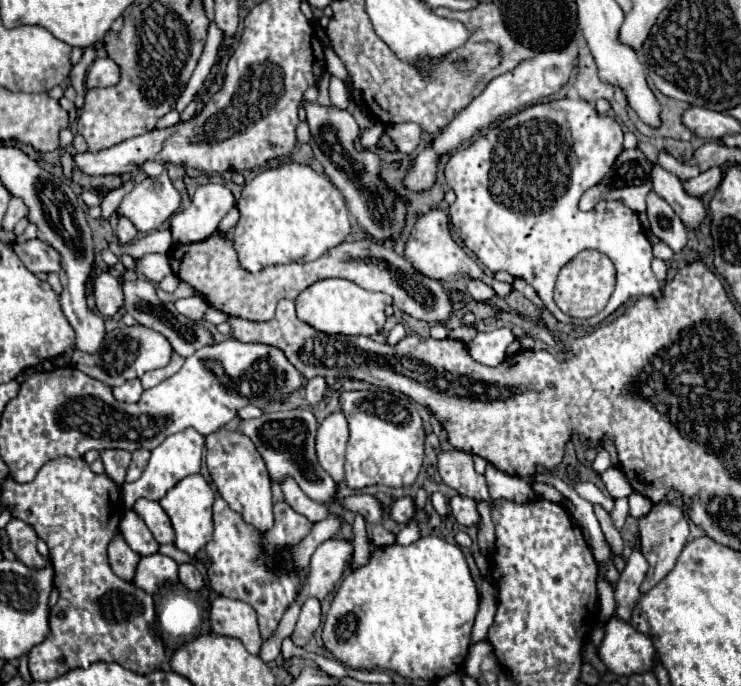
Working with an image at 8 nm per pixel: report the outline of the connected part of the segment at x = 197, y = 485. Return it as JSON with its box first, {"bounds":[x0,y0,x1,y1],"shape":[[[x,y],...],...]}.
{"bounds":[160,474,214,556],"shape":[[[192,474],[192,476],[182,478],[160,500],[160,506],[166,510],[166,514],[172,520],[172,526],[174,526],[174,532],[176,532],[174,546],[178,550],[194,556],[212,538],[212,502],[214,502],[214,490],[210,488],[210,484],[204,480],[202,474]]]}

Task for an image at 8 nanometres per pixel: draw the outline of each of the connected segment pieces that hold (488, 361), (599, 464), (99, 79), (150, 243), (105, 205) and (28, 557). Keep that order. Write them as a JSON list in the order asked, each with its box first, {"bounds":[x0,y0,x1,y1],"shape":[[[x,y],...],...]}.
[{"bounds":[468,328,518,366],"shape":[[[498,328],[494,332],[482,334],[478,332],[474,336],[474,340],[468,344],[470,348],[470,356],[484,364],[484,366],[498,366],[504,356],[506,356],[506,348],[516,340],[518,336],[510,330],[510,328]]]},{"bounds":[592,448,612,474],"shape":[[[600,448],[596,454],[594,462],[592,463],[592,469],[600,474],[610,468],[611,465],[612,463],[608,450],[606,450],[606,448]]]},{"bounds":[86,56,120,88],"shape":[[[108,56],[96,58],[94,64],[88,68],[88,74],[86,74],[86,86],[88,88],[116,86],[118,80],[120,80],[120,66]]]},{"bounds":[120,228,174,258],"shape":[[[164,228],[164,230],[154,230],[130,244],[120,244],[120,252],[132,258],[142,258],[144,254],[150,254],[150,252],[168,254],[168,248],[172,248],[172,244],[174,244],[172,234],[168,228]]]},{"bounds":[100,180,134,222],"shape":[[[128,180],[122,188],[116,188],[116,190],[108,190],[108,192],[104,192],[102,202],[100,202],[100,208],[102,208],[102,220],[104,220],[104,222],[110,220],[110,216],[112,216],[112,214],[116,212],[116,208],[118,208],[120,200],[132,190],[132,186],[134,186],[134,182]]]},{"bounds":[6,518,48,568],"shape":[[[12,518],[6,524],[6,532],[10,538],[10,546],[12,552],[16,554],[16,558],[24,564],[28,564],[30,568],[42,568],[44,564],[48,564],[46,558],[42,558],[36,552],[36,542],[38,542],[38,534],[34,532],[34,528],[18,518]]]}]

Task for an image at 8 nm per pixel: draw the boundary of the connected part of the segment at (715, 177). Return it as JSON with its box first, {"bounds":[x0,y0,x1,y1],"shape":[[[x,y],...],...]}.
{"bounds":[682,166,722,198],"shape":[[[718,166],[694,176],[694,178],[688,178],[682,182],[686,194],[694,196],[694,198],[702,198],[706,192],[714,190],[718,184],[720,184],[720,176],[722,176],[722,170]]]}

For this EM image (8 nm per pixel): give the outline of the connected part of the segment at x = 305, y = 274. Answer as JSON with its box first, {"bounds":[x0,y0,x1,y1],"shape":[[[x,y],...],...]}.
{"bounds":[170,232,450,322],"shape":[[[214,232],[200,242],[174,244],[170,252],[170,268],[174,276],[188,282],[198,294],[202,294],[212,308],[228,316],[238,316],[256,322],[270,320],[274,316],[278,300],[282,298],[294,300],[310,284],[324,278],[346,278],[362,286],[364,290],[390,294],[396,308],[426,322],[446,322],[450,314],[448,290],[444,290],[438,280],[424,276],[404,256],[372,240],[342,242],[330,248],[322,258],[312,262],[278,264],[278,266],[268,266],[260,272],[248,272],[238,262],[234,242],[226,234]]]}

